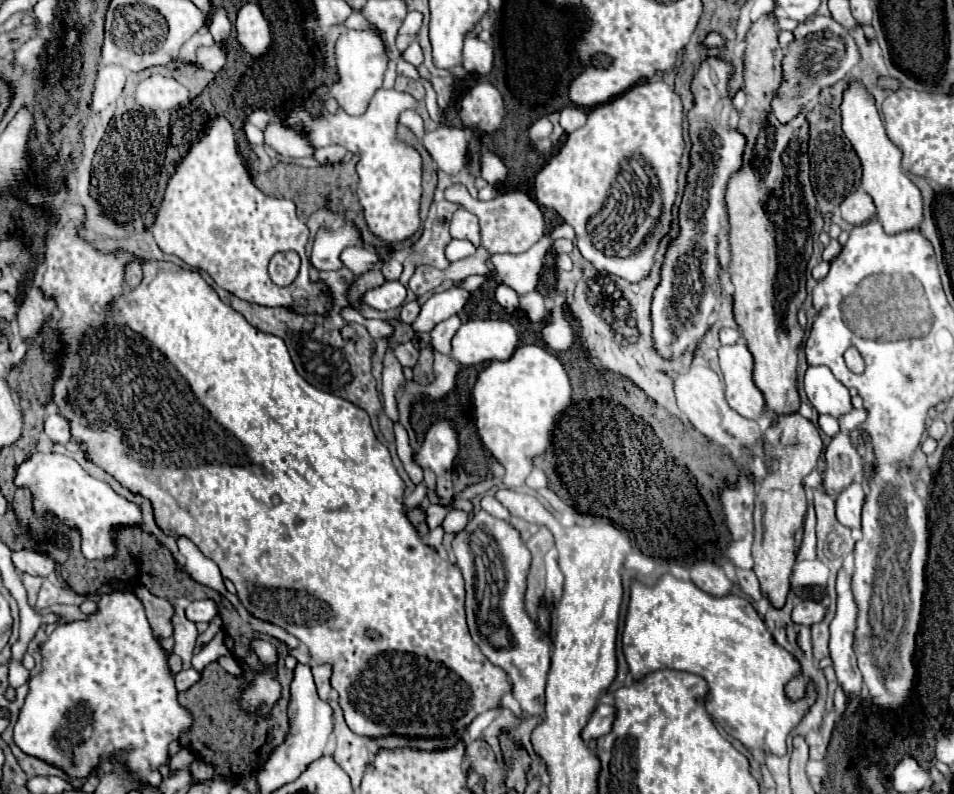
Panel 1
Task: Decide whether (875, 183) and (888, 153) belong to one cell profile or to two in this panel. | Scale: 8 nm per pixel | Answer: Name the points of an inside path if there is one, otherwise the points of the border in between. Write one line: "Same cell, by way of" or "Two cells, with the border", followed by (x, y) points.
Same cell, by way of (881, 167)

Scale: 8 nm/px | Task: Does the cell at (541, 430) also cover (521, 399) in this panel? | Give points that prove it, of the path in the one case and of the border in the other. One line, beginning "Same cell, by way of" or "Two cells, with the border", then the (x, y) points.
Same cell, by way of (525, 417)

